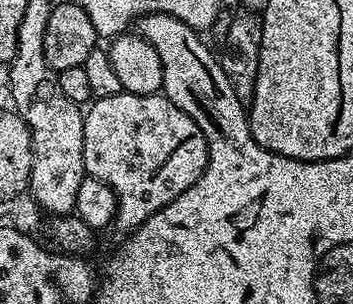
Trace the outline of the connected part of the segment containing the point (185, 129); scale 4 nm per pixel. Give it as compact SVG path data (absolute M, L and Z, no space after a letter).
M121 92L96 97L86 106L83 115L83 171L86 176L101 179L115 193L114 228L134 231L161 207L173 203L177 195L189 191L207 166L207 140L185 111L159 93L133 95Z

